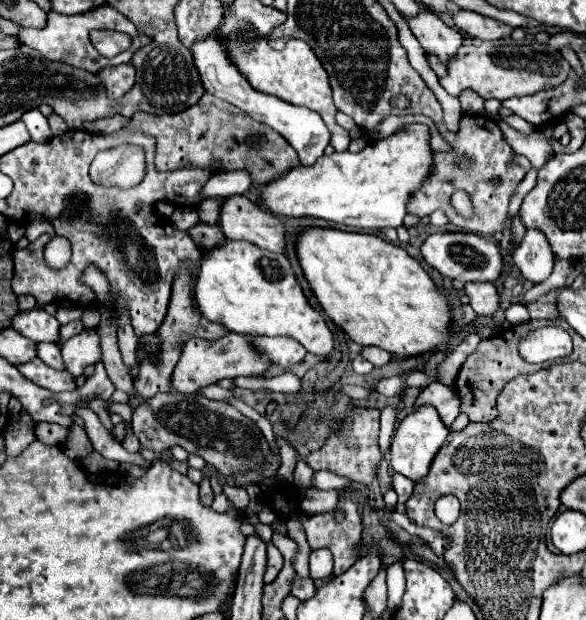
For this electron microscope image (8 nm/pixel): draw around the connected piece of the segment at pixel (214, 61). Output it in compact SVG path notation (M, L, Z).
M216 31L210 33L204 41L196 43L194 47L194 65L200 73L204 91L210 95L216 95L236 107L240 107L242 111L246 111L252 119L266 123L268 127L272 127L274 131L278 131L286 141L292 143L292 147L296 149L302 165L312 165L320 155L324 155L324 149L330 141L330 131L324 125L322 117L306 107L296 107L290 103L282 103L282 99L274 99L272 95L262 95L258 91L254 91L250 87L250 83L246 83L246 79L242 79L242 75L238 75L238 69L230 63L230 59L226 59L224 47L218 43Z

